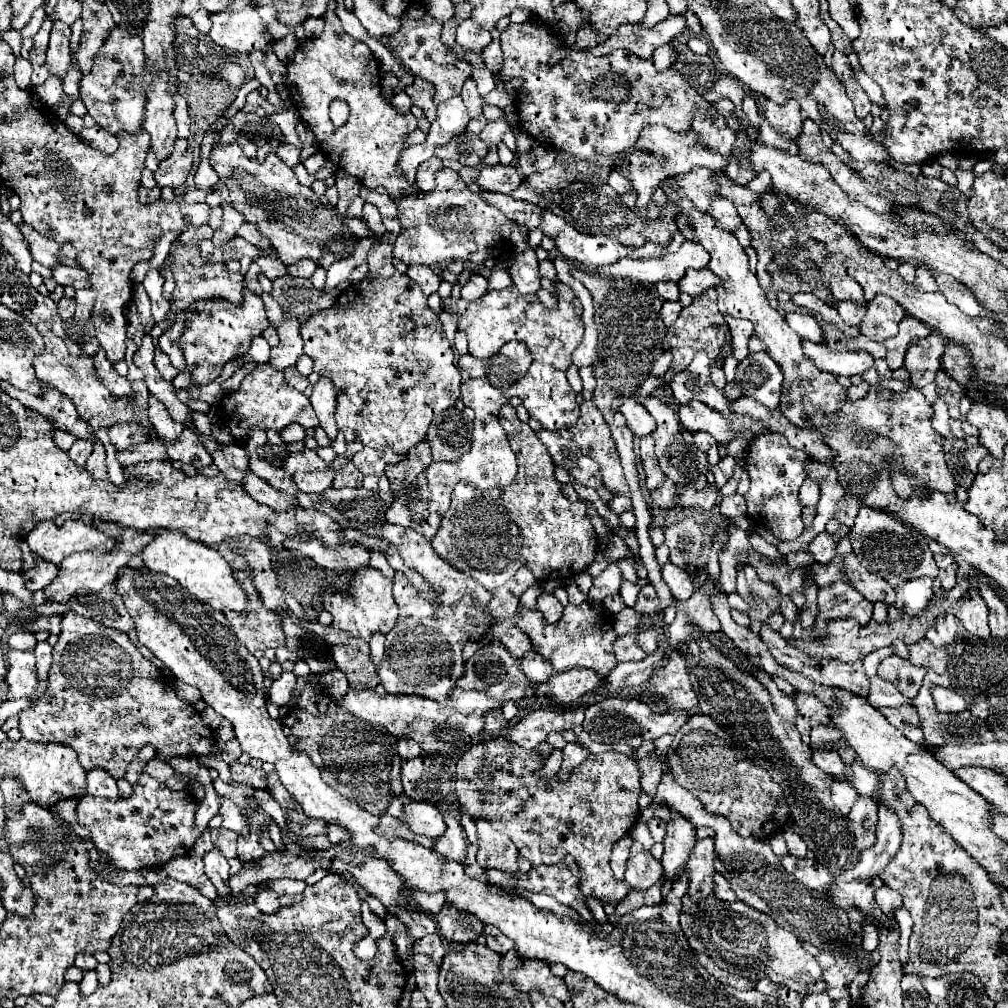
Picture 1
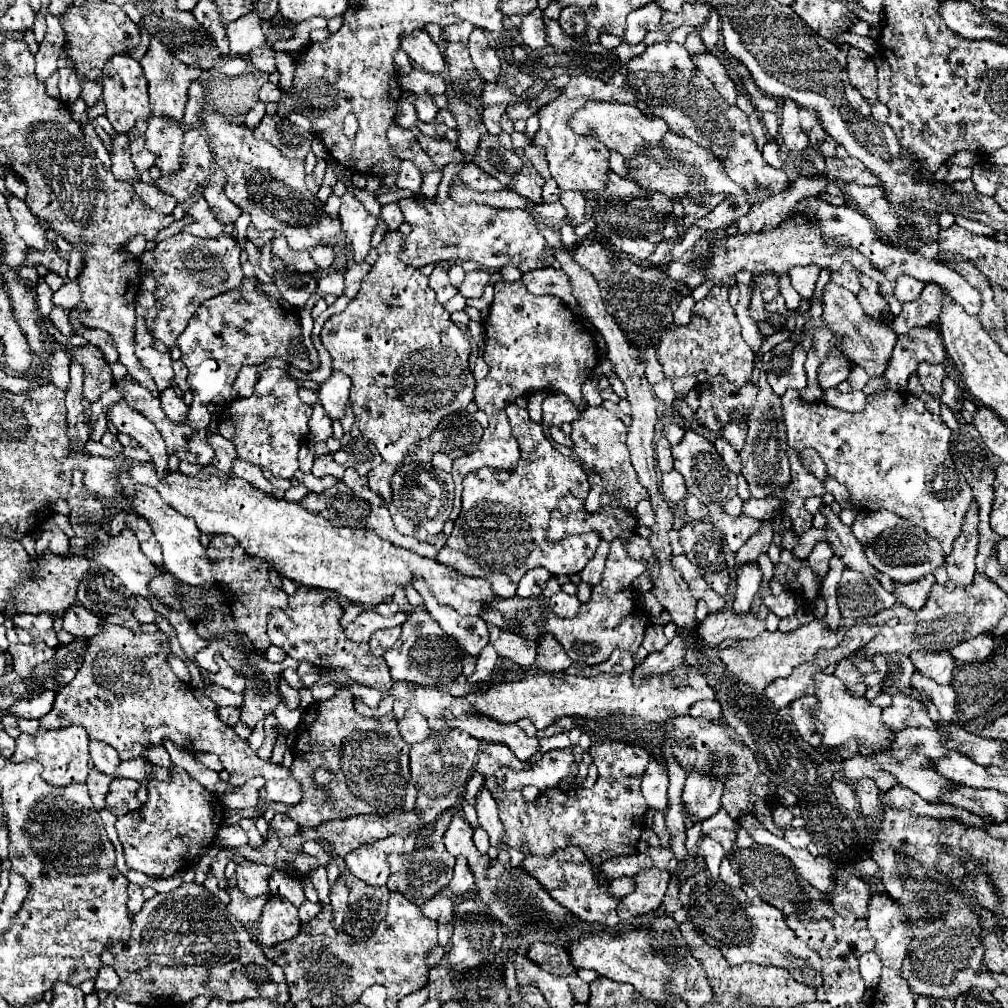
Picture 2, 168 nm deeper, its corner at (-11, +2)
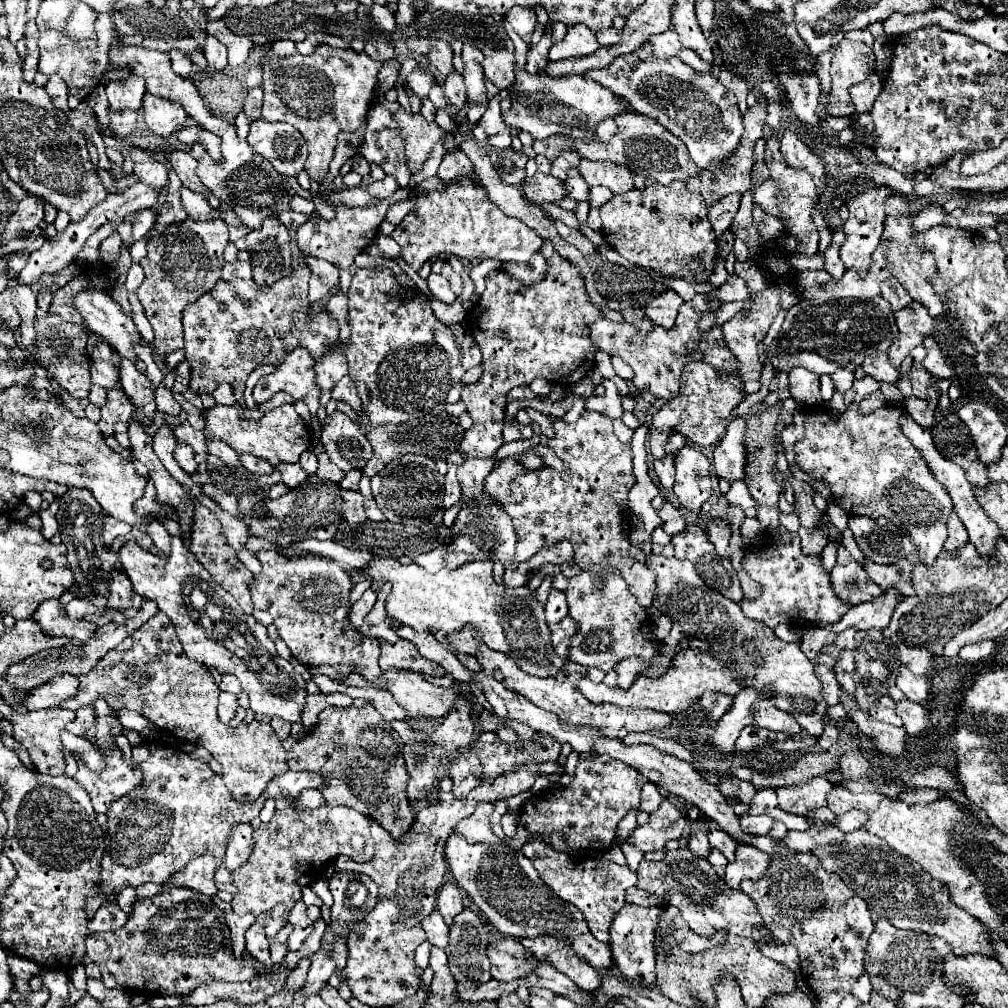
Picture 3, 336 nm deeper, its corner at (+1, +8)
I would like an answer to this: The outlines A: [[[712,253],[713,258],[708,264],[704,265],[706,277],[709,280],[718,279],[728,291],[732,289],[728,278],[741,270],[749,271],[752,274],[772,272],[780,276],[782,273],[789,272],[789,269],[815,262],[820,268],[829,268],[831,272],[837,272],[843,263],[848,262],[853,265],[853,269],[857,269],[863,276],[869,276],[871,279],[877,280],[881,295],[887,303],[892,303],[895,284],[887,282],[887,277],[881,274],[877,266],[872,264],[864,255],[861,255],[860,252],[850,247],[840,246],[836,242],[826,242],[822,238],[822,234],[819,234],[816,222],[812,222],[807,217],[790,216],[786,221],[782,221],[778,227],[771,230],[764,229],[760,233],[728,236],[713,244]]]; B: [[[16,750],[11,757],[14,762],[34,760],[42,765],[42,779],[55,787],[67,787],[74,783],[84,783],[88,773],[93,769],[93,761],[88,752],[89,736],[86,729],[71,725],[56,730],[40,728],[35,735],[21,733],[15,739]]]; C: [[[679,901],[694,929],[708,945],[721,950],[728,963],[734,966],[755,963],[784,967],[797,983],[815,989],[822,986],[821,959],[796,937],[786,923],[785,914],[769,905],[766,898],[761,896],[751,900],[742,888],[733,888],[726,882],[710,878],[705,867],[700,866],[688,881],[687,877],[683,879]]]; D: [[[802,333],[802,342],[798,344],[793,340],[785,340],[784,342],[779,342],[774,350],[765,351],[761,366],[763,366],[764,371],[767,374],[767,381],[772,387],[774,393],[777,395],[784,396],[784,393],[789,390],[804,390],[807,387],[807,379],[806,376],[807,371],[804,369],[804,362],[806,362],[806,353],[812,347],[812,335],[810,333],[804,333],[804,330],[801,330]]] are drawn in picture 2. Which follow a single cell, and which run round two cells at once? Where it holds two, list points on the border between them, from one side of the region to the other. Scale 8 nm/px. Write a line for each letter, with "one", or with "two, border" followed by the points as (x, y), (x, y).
A: one
B: one
C: one
D: one

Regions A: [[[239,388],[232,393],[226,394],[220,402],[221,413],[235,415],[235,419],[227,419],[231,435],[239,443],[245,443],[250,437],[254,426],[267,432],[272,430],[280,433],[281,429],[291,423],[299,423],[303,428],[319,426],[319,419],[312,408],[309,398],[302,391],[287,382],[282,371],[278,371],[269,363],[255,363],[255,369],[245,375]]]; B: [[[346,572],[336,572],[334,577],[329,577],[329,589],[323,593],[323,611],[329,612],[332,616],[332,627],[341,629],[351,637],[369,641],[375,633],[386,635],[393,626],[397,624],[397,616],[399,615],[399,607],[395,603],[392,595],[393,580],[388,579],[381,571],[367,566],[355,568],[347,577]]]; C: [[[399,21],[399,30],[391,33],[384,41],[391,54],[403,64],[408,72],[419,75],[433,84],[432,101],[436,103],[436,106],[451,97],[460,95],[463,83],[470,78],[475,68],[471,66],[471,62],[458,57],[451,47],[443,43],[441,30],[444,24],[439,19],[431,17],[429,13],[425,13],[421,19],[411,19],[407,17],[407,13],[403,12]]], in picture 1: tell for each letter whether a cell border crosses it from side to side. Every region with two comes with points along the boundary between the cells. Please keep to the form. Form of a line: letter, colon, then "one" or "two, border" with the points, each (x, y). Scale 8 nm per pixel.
A: one
B: one
C: one

